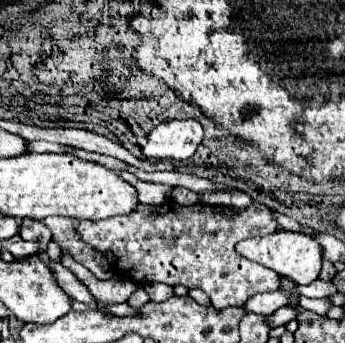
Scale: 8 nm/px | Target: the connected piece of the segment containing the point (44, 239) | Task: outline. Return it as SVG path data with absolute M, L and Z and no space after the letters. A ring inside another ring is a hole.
M34 219L24 221L24 227L22 227L20 235L28 241L36 241L40 245L40 255L46 253L46 247L52 241L52 233L40 221L34 221Z

